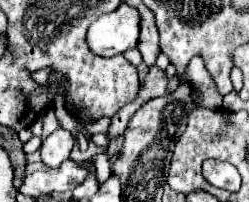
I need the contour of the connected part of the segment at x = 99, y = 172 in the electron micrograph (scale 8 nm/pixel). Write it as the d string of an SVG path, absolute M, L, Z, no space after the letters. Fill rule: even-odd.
M98 153L98 155L94 155L92 157L92 161L94 161L94 167L96 167L96 179L98 179L98 183L102 183L102 181L106 181L108 177L110 177L110 163L108 163L108 155L106 153Z

